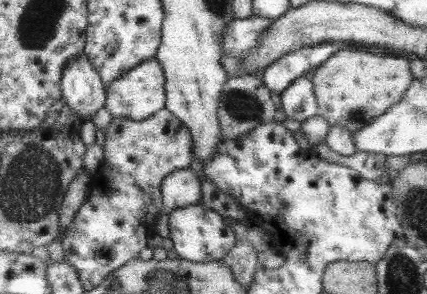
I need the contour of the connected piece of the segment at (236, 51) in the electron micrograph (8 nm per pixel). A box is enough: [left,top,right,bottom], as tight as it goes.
[223,16,274,59]

